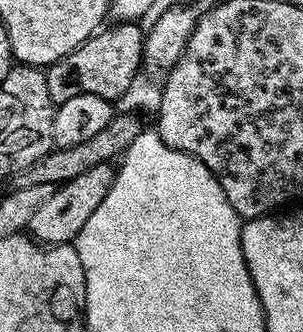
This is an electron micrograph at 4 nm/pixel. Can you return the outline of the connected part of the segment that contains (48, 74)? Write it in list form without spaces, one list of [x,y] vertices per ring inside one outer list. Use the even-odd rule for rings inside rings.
[[[137,21],[114,22],[111,26],[98,30],[87,42],[44,68],[47,93],[55,105],[80,95],[94,95],[116,101],[123,97],[139,76],[145,57],[145,31],[142,24]]]

